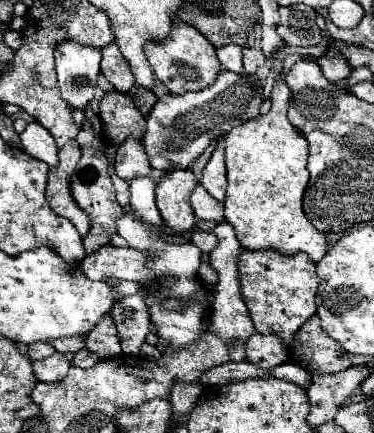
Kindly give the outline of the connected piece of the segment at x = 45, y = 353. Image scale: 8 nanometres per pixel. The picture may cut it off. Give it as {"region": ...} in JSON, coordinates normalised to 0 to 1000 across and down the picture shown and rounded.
{"region":[[[86,792],[86,797],[75,801],[75,820],[80,820],[86,834],[96,834],[96,829],[123,829],[123,824],[134,824],[134,820],[144,820],[144,815],[150,815],[150,806],[144,806],[134,792]]]}

